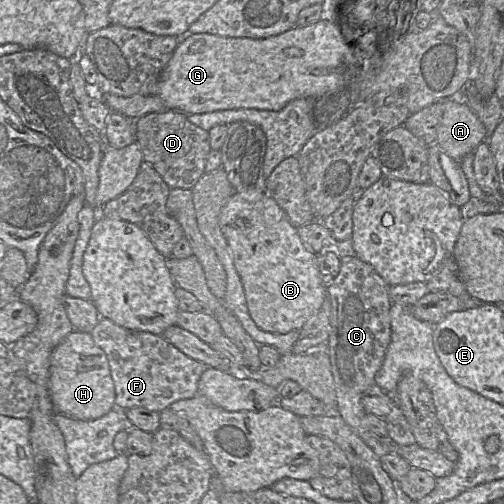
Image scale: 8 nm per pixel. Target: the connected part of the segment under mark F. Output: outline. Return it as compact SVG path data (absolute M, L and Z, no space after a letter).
M100 318L90 334L107 356L115 386L115 405L125 411L144 407L160 413L176 401L194 398L202 373L211 367L183 354L161 335L130 330L106 318Z

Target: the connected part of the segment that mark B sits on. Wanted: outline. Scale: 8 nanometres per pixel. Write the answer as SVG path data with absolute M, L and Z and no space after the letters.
M235 192L221 211L220 227L243 284L246 304L255 324L260 329L275 334L300 331L320 310L327 296L327 279L322 275L318 256L306 248L297 227L267 192Z

